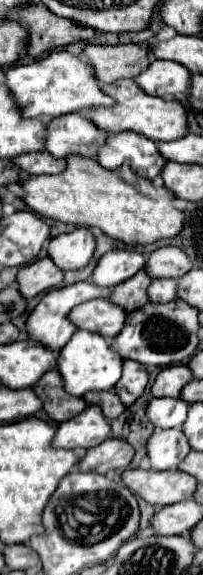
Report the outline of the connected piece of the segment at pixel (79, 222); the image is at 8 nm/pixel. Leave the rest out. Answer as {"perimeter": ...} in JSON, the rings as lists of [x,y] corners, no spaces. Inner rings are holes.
{"perimeter":[[[68,156],[68,168],[56,176],[28,176],[20,184],[26,190],[24,202],[44,218],[52,218],[58,222],[74,224],[80,228],[100,228],[106,236],[120,240],[124,244],[152,244],[162,238],[174,238],[184,228],[184,212],[176,208],[174,200],[176,194],[166,190],[164,186],[154,186],[148,178],[138,176],[136,172],[128,170],[126,166],[120,170],[104,170],[94,158],[80,158]]]}

